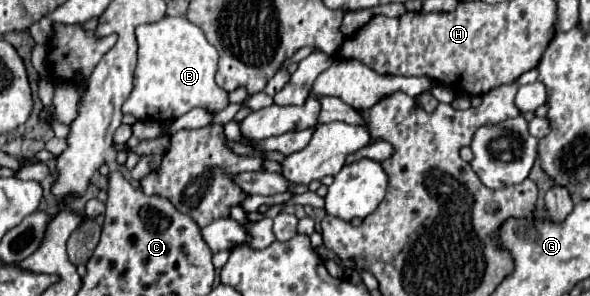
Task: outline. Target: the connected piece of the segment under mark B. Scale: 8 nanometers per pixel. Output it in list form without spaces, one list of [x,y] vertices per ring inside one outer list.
[[[164,16],[154,24],[136,28],[138,64],[134,72],[134,90],[122,106],[124,114],[132,114],[142,122],[168,122],[192,108],[206,108],[218,114],[228,106],[228,94],[216,86],[218,52],[208,44],[204,32],[186,16]]]

